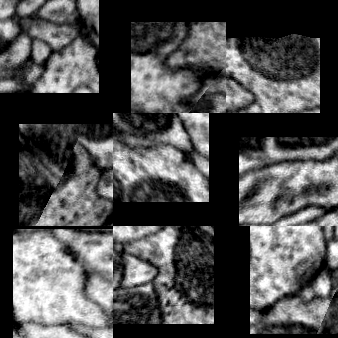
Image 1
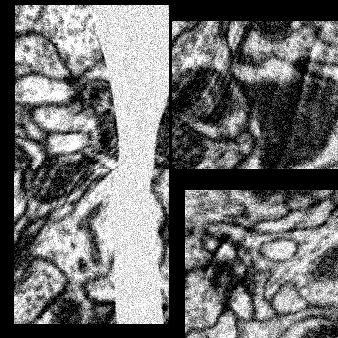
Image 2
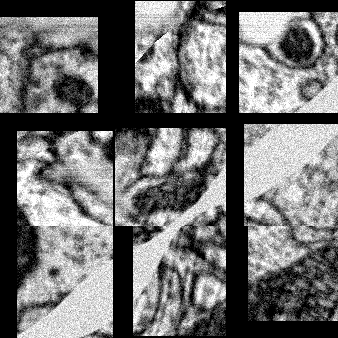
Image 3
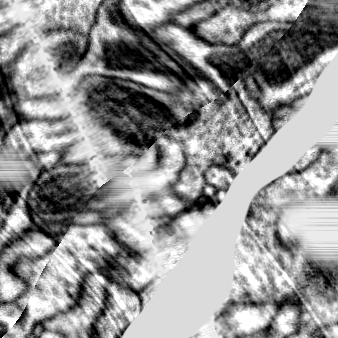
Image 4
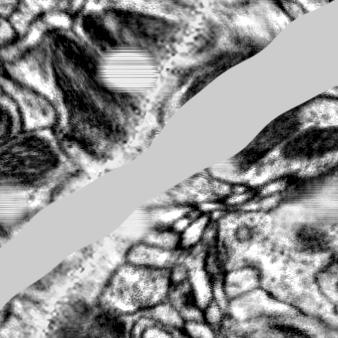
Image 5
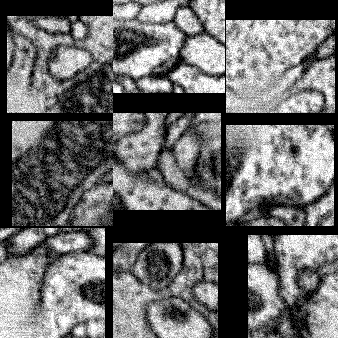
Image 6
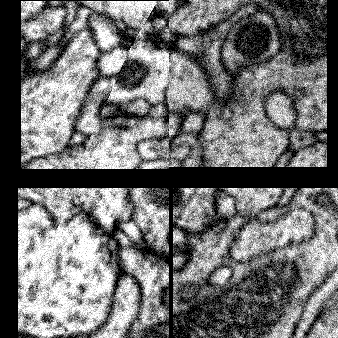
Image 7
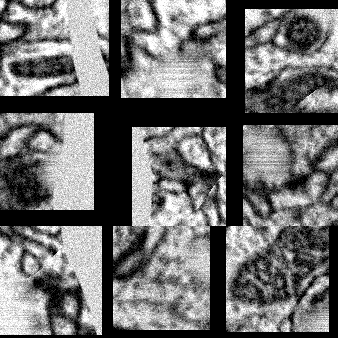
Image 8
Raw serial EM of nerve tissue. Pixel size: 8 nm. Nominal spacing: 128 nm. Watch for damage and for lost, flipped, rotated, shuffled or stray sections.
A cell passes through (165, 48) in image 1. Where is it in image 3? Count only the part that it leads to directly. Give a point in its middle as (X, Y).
(149, 200)

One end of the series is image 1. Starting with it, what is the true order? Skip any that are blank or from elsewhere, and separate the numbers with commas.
1, 5, 2, 4, 8, 6, 3, 7

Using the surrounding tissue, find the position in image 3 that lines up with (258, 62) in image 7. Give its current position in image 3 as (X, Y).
(306, 76)

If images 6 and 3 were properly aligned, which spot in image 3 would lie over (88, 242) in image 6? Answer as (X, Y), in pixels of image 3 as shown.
(48, 38)

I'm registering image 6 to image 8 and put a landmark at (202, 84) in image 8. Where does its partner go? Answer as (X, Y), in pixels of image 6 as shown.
(328, 321)

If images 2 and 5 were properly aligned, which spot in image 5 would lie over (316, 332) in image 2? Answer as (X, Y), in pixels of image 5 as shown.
(281, 317)

